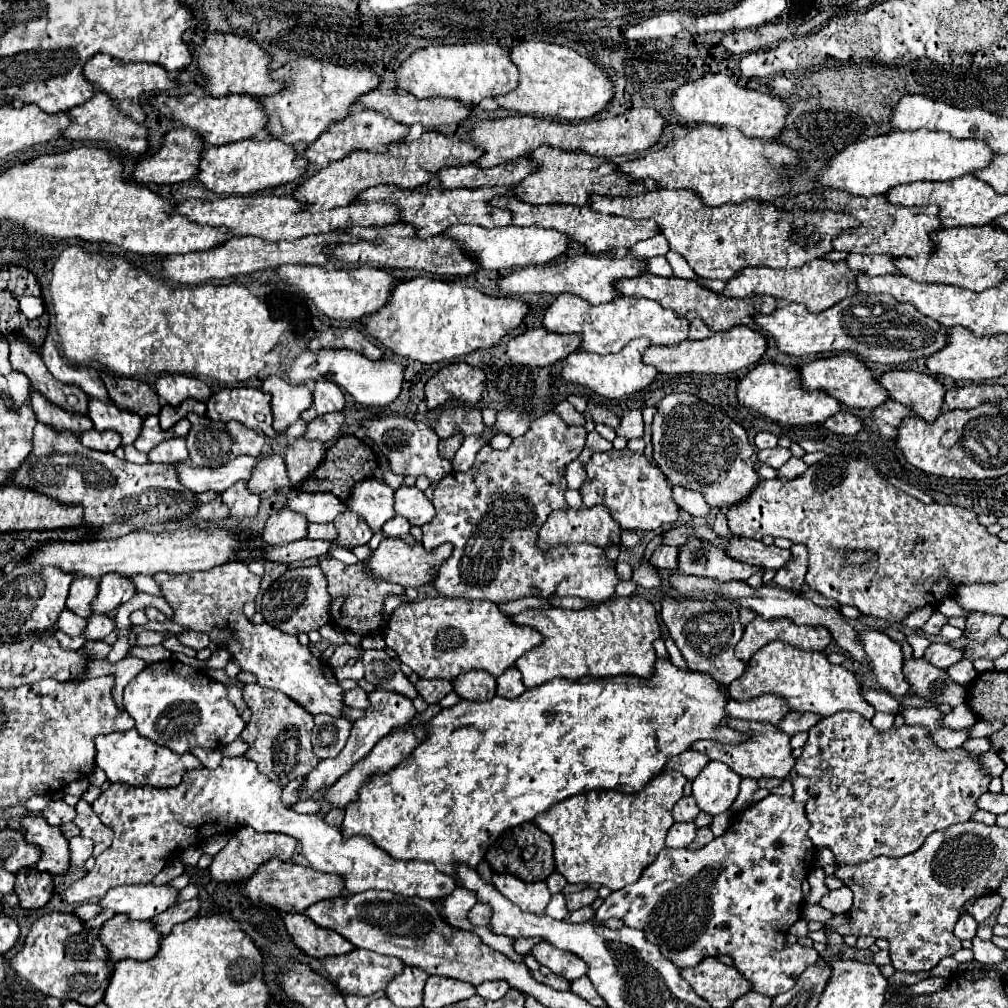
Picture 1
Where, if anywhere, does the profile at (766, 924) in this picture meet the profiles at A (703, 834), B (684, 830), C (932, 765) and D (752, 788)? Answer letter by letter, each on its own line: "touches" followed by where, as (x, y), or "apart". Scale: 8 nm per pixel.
A: touches (709, 843)
B: touches (676, 848)
C: touches (807, 822)
D: touches (752, 803)

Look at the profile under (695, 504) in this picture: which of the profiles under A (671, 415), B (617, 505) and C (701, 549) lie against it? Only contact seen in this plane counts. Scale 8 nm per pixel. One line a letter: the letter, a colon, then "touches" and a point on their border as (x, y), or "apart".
A: touches (696, 492)
B: touches (673, 500)
C: apart

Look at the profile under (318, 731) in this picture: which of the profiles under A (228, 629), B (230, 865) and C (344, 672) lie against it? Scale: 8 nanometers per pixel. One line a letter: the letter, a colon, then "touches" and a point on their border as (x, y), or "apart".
A: touches (329, 714)
B: apart
C: apart

